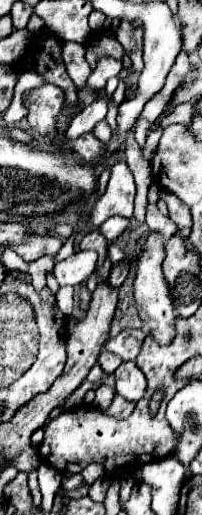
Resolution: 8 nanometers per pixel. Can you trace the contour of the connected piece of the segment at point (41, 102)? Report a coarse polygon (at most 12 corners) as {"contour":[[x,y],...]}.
{"contour":[[53,84],[23,92],[31,132],[55,138],[57,116],[67,110]]}

